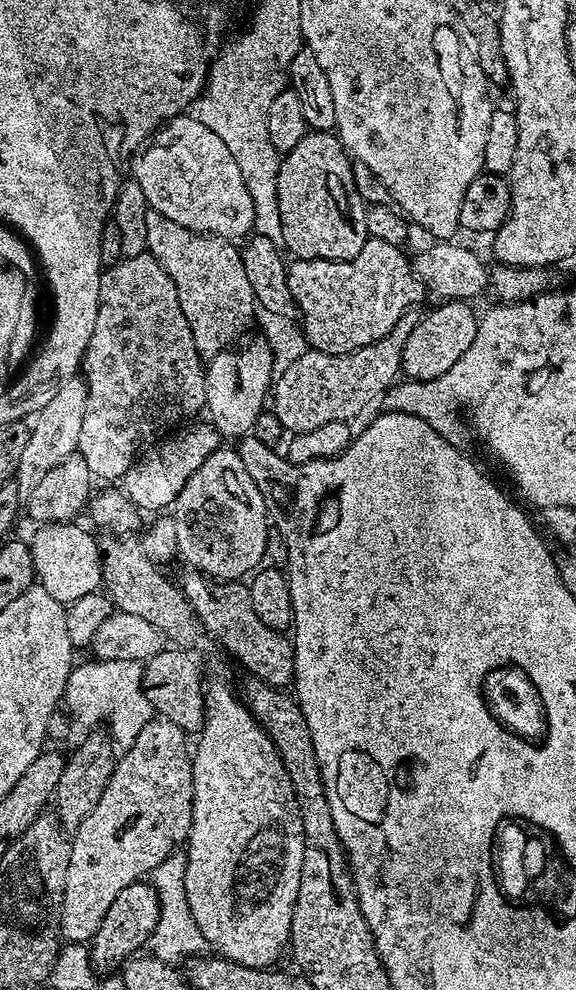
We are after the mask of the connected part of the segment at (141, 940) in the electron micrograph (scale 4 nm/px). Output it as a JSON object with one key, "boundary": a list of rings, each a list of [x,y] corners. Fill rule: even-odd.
{"boundary":[[[136,881],[118,894],[110,904],[106,916],[92,936],[89,947],[89,961],[92,971],[97,974],[112,972],[121,967],[132,955],[141,951],[155,935],[160,917],[160,900],[151,883]]]}

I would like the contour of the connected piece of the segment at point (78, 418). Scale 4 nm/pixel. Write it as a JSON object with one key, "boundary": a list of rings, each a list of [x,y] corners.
{"boundary":[[[79,375],[71,376],[66,378],[66,382],[62,382],[62,386],[58,386],[54,398],[50,398],[50,402],[46,402],[46,406],[42,406],[42,410],[36,413],[28,429],[28,441],[22,450],[22,458],[18,462],[14,477],[15,483],[19,484],[21,489],[31,490],[49,470],[54,470],[54,466],[58,466],[76,452],[78,434],[82,431],[82,414],[86,412],[87,393],[88,386],[83,379]]]}

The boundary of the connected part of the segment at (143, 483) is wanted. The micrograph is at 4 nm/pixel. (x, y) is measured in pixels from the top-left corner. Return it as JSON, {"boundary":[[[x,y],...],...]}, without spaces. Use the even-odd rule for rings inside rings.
{"boundary":[[[193,423],[188,426],[193,428],[188,428],[185,432],[170,437],[169,440],[161,439],[156,442],[161,444],[153,443],[151,445],[153,448],[149,447],[136,463],[130,466],[130,470],[126,470],[122,478],[122,491],[141,513],[160,514],[171,509],[179,498],[180,491],[186,486],[186,482],[198,470],[198,466],[202,466],[202,462],[206,462],[206,458],[210,458],[210,454],[214,454],[216,449],[221,447],[220,433],[212,427],[211,423],[203,423]]]}

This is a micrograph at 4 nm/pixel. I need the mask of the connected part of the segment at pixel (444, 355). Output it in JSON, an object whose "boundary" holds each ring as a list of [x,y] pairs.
{"boundary":[[[445,300],[437,305],[433,312],[417,319],[414,330],[410,330],[410,338],[406,338],[400,367],[407,379],[437,380],[462,358],[462,354],[466,354],[466,350],[470,350],[470,342],[474,342],[478,312],[472,309],[473,305],[462,300]]]}

